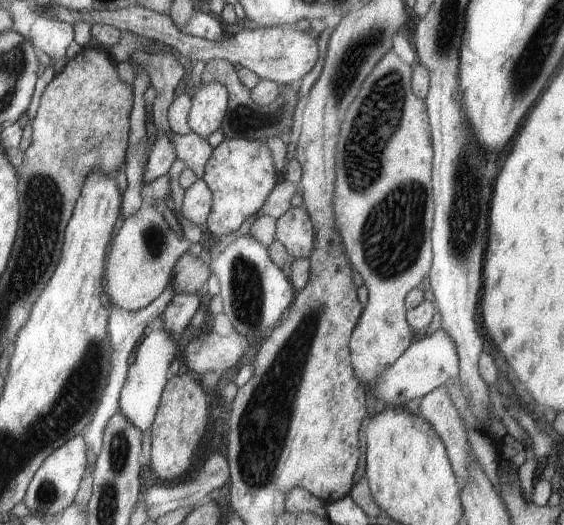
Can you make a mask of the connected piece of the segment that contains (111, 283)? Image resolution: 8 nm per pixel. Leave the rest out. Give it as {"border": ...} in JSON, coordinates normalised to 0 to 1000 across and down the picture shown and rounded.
{"border":[[[275,390],[250,394],[245,406],[225,413],[197,459],[184,545],[199,577],[227,592],[245,592],[266,581],[291,554],[301,539],[312,497],[340,467],[337,457],[321,453],[301,434]]]}

